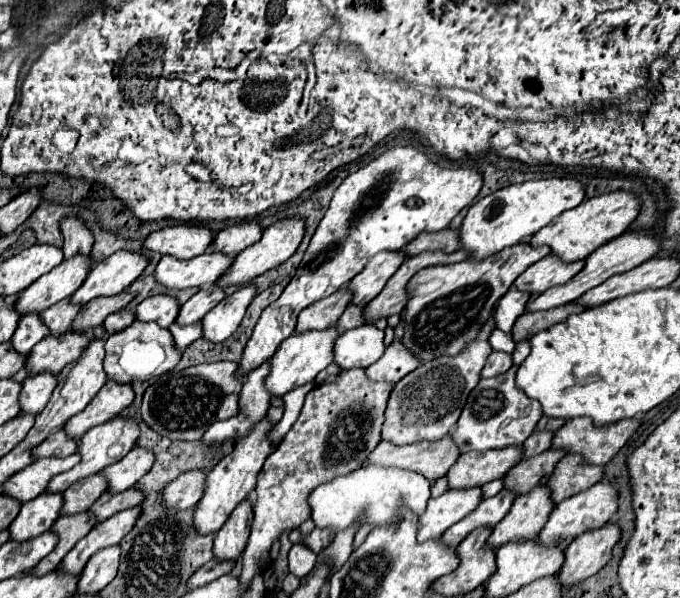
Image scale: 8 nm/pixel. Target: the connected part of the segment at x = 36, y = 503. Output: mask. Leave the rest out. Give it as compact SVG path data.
M42 493L36 499L24 503L20 507L18 517L8 527L10 541L28 541L48 531L52 523L58 519L58 511L62 507L62 495Z

